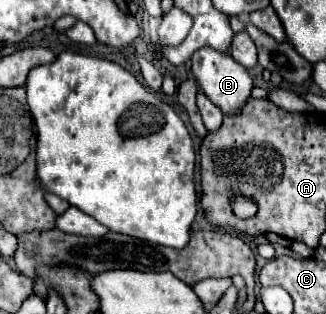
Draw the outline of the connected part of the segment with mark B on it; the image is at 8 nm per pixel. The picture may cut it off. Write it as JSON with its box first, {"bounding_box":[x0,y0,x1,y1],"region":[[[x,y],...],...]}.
{"bounding_box":[192,47,252,113],"region":[[[202,47],[192,55],[192,73],[200,83],[200,89],[210,97],[214,105],[222,109],[222,113],[238,113],[240,105],[244,105],[244,101],[250,97],[252,77],[248,75],[248,71],[230,55],[220,53],[212,47]]]}

